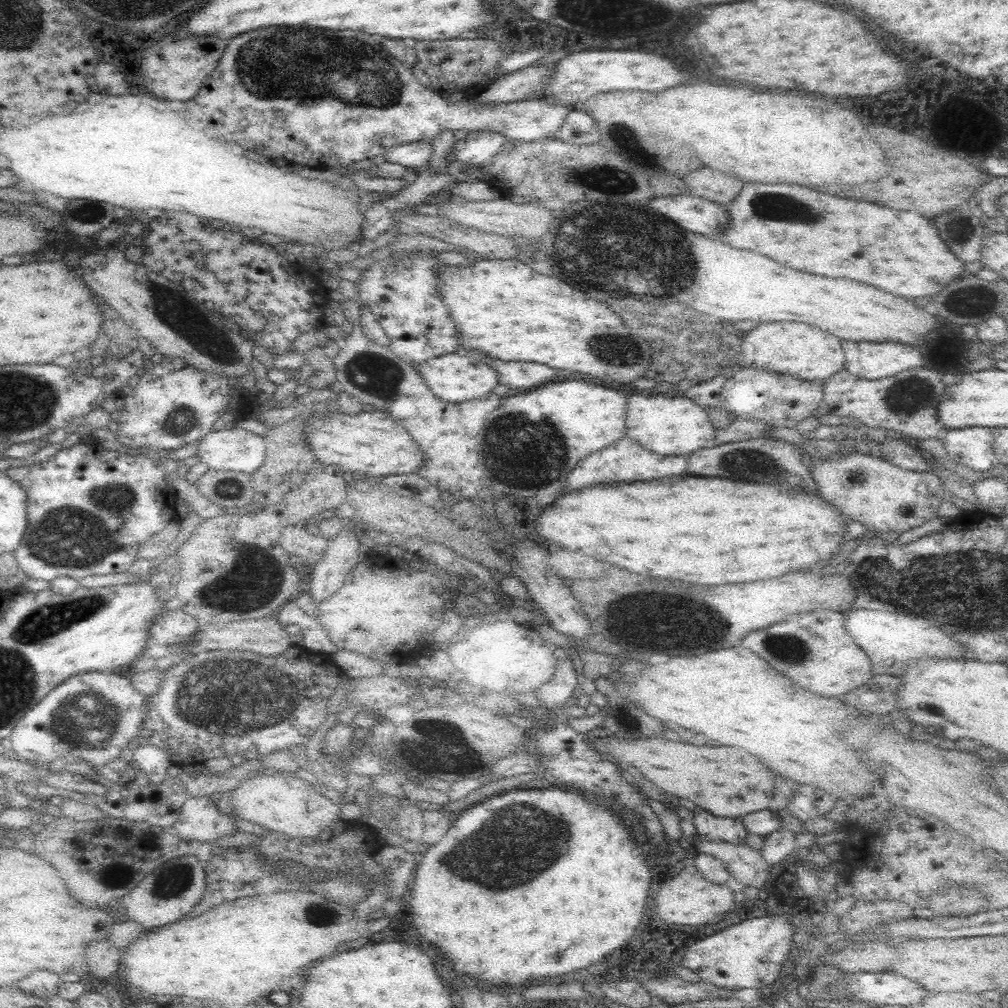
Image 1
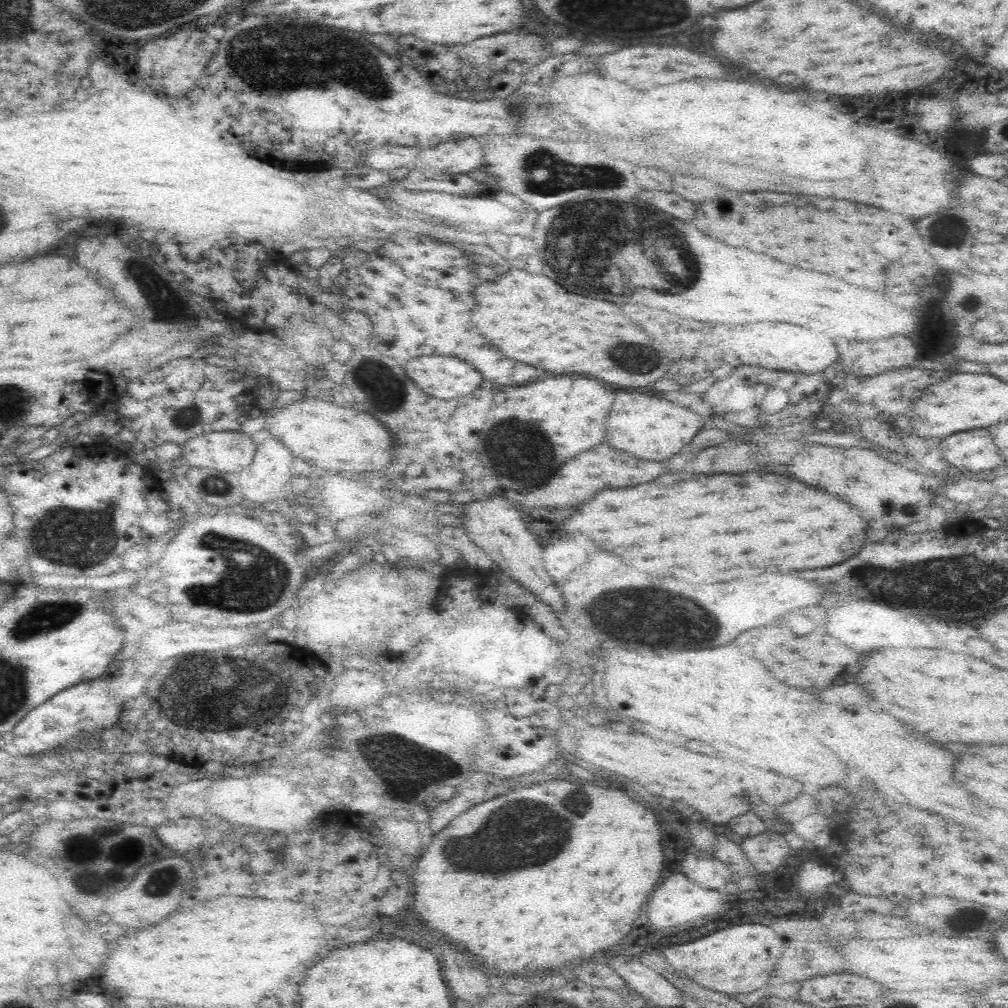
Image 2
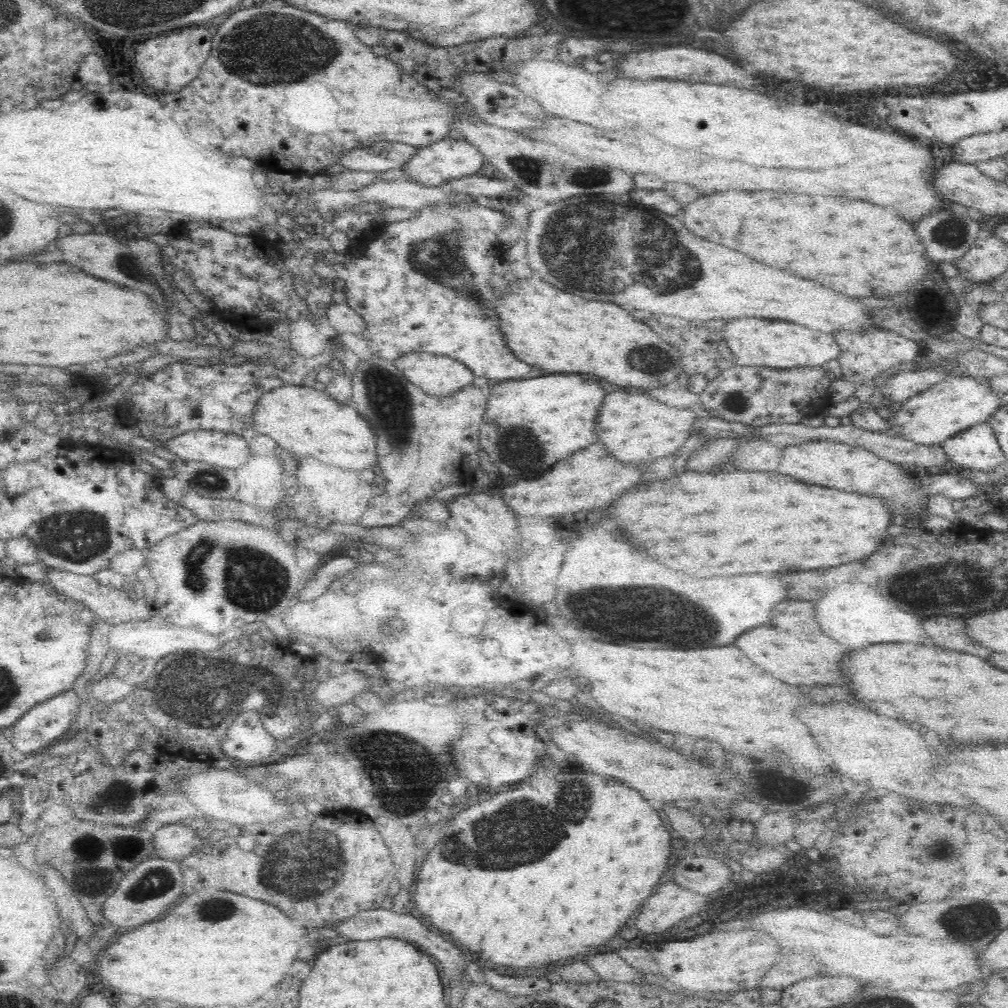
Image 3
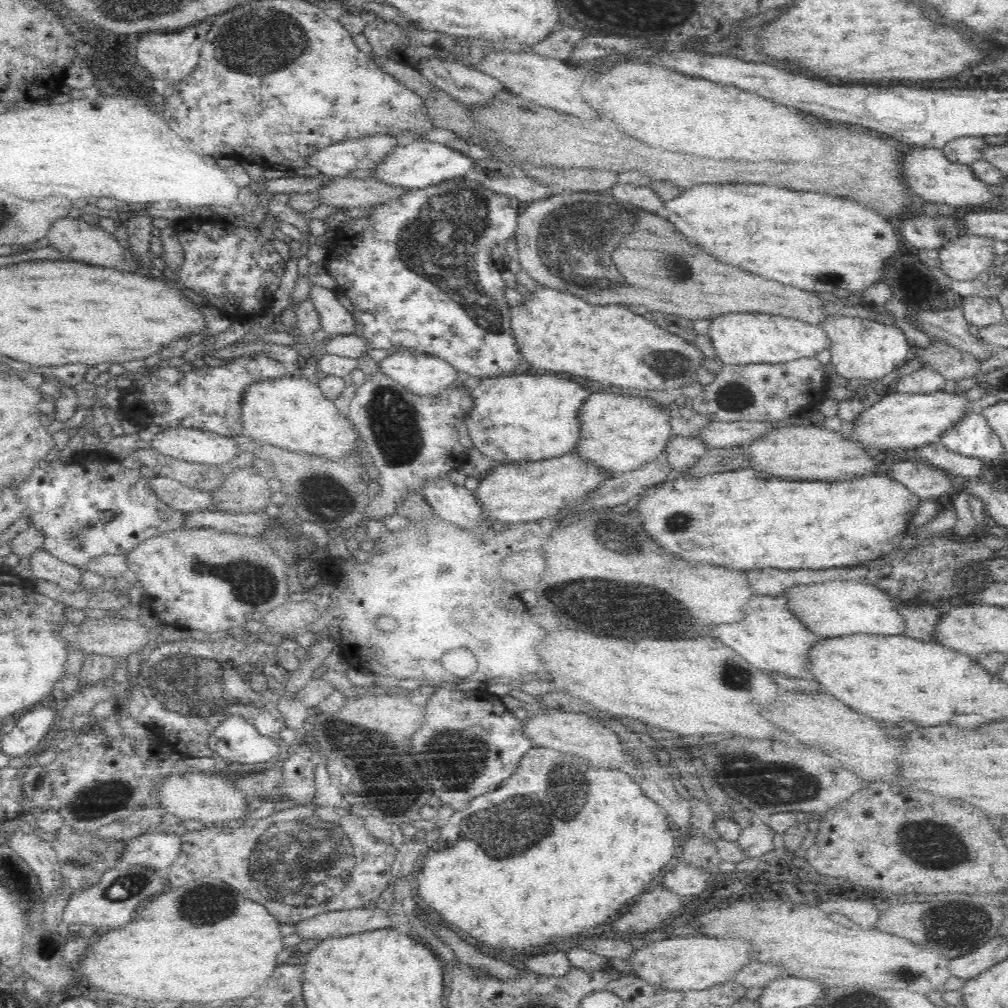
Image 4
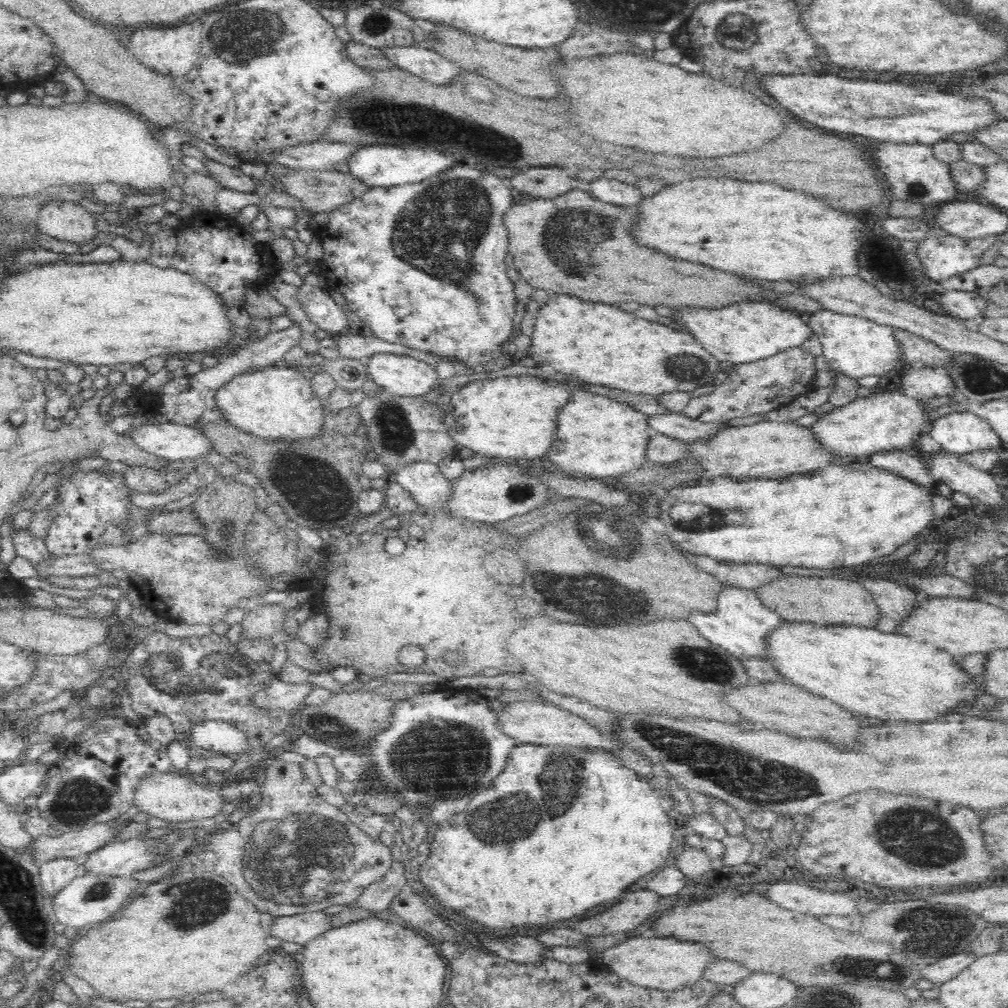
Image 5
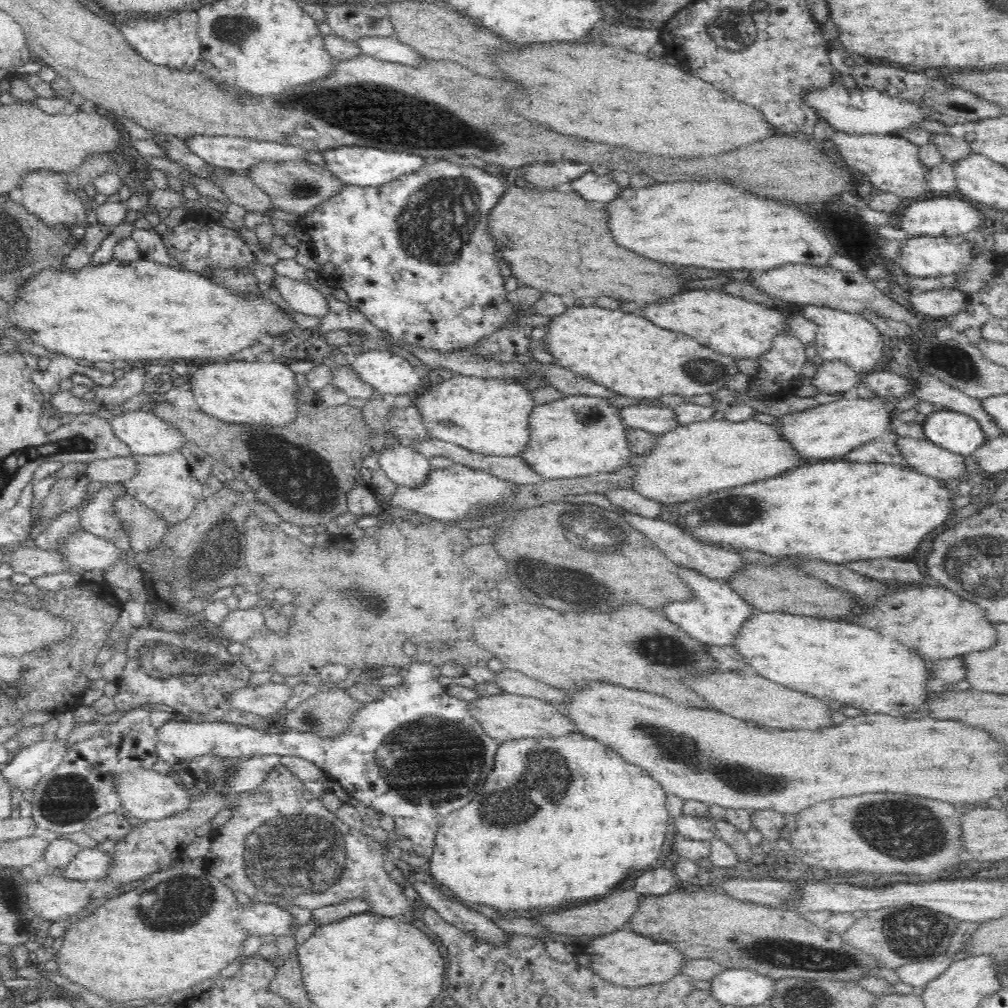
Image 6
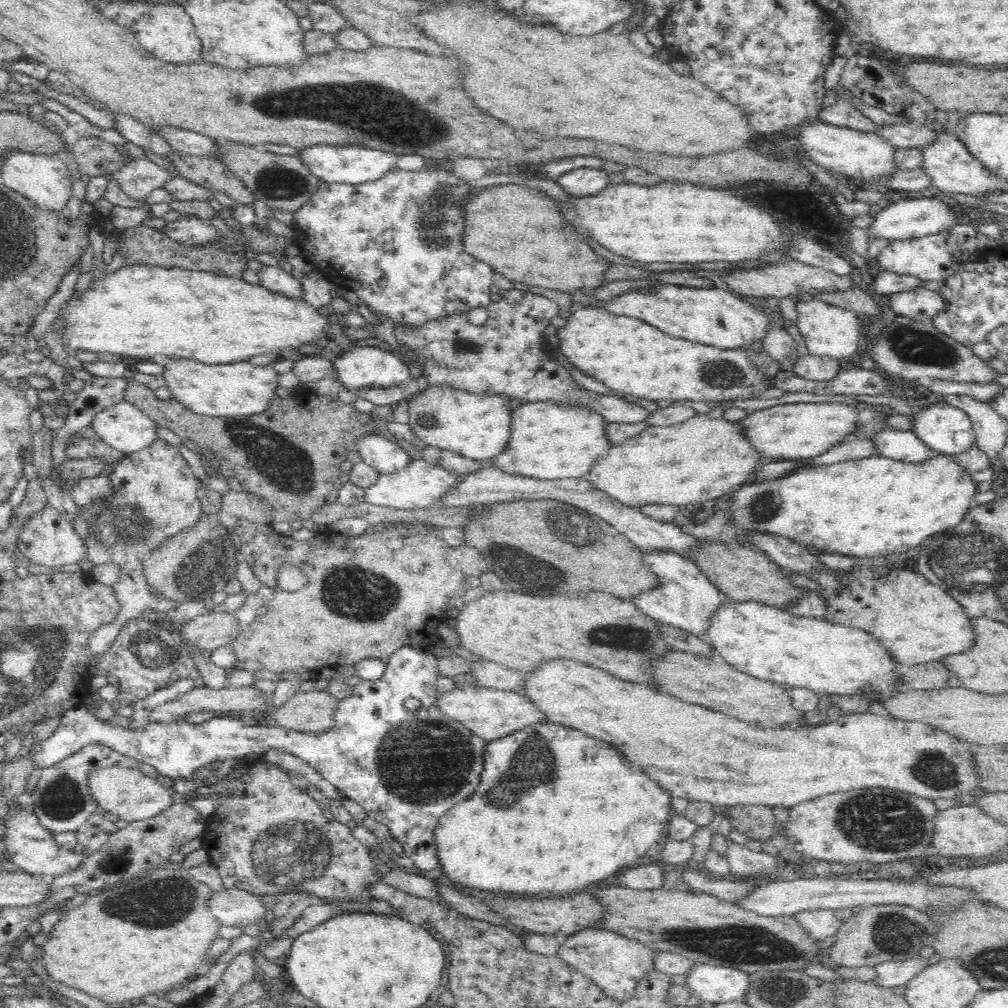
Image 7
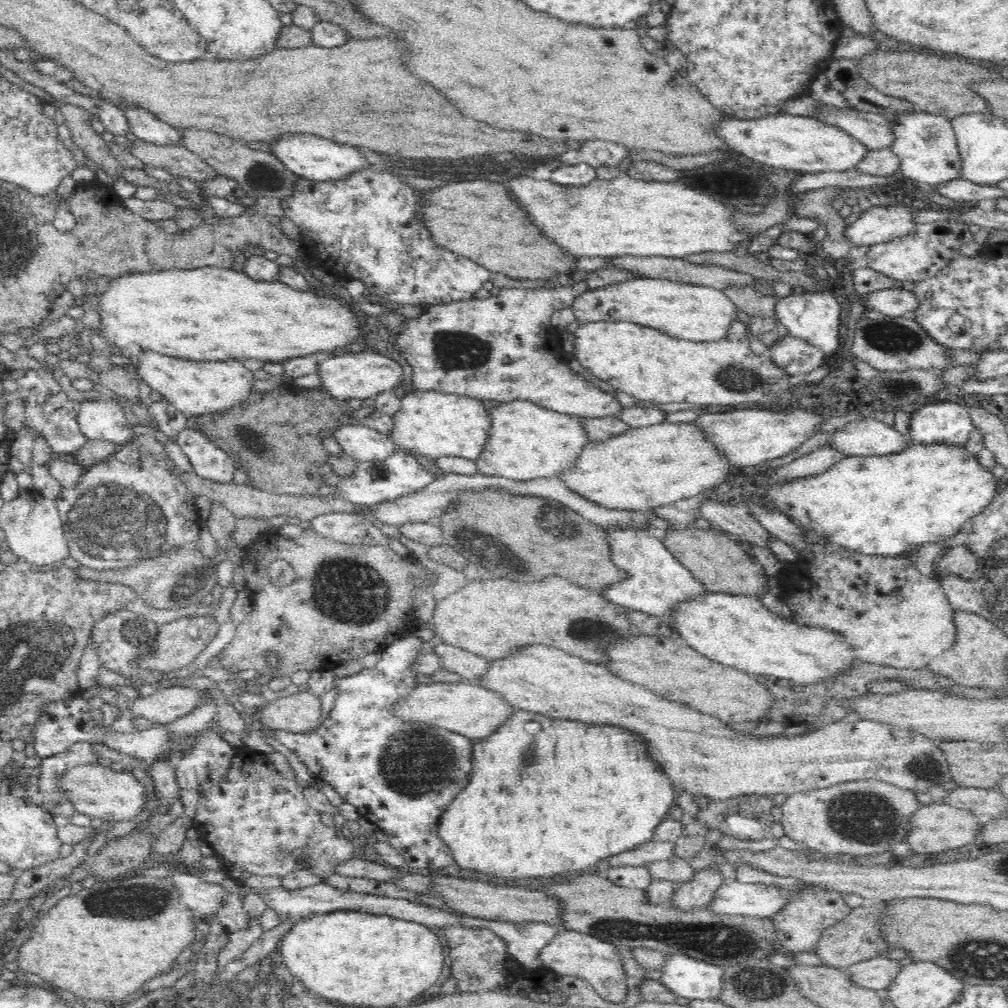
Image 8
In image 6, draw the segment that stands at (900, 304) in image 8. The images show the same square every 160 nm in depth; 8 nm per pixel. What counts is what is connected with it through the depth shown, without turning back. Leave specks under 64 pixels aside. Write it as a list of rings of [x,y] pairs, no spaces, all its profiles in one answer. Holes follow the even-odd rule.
[[[943,288],[932,291],[920,292],[910,298],[910,306],[915,312],[939,318],[950,317],[958,314],[968,306],[969,294],[956,290],[956,288]]]

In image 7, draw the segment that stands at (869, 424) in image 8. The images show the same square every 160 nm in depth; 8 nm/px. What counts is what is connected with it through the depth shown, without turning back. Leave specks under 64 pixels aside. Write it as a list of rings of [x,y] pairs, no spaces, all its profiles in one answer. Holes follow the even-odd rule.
[[[886,428],[871,438],[880,449],[880,454],[902,462],[926,463],[941,454],[939,450],[926,446],[914,431]]]

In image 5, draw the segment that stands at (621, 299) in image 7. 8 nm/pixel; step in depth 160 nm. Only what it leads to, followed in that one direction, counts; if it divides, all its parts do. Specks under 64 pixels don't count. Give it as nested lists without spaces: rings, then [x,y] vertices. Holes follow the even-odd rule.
[[[742,302],[740,305],[706,310],[675,310],[673,318],[692,334],[696,341],[719,362],[732,365],[746,364],[771,358],[780,353],[788,353],[806,345],[814,336],[814,330],[805,316],[792,310],[780,309],[762,302]]]

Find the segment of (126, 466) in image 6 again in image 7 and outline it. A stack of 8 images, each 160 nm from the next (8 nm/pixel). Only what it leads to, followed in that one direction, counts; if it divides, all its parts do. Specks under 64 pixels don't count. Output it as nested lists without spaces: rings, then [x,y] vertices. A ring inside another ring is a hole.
[[[100,439],[98,441],[86,440],[78,442],[76,446],[65,448],[65,452],[68,459],[82,460],[82,458],[91,458],[101,462],[105,473],[110,471],[125,456],[125,453],[112,448],[108,443]]]

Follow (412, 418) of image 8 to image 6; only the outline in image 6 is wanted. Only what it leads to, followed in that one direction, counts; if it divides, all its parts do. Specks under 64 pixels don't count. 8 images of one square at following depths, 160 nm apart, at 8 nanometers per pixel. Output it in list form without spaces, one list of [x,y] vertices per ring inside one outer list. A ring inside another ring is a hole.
[[[453,376],[429,391],[420,392],[416,406],[421,411],[426,427],[434,438],[458,444],[472,452],[494,456],[520,456],[530,444],[530,416],[537,408],[532,390],[513,380],[477,378],[476,376]]]

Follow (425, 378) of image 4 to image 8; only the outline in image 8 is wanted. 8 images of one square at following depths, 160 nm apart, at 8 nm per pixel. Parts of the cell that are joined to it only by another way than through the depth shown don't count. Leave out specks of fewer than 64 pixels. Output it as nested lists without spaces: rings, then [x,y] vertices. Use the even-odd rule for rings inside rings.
[[[354,352],[354,354],[326,355],[322,356],[322,362],[318,368],[318,375],[322,381],[320,388],[330,393],[337,400],[368,399],[391,389],[398,389],[402,377],[402,366],[383,356],[382,353]]]

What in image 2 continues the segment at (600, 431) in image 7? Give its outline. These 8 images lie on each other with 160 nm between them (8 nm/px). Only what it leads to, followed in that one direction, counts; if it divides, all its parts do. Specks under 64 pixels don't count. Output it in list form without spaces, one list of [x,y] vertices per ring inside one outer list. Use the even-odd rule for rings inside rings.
[[[620,392],[606,418],[604,442],[616,446],[620,452],[628,452],[636,459],[662,461],[674,454],[680,454],[682,448],[696,436],[698,430],[708,426],[711,419],[704,411],[683,408],[657,396]]]

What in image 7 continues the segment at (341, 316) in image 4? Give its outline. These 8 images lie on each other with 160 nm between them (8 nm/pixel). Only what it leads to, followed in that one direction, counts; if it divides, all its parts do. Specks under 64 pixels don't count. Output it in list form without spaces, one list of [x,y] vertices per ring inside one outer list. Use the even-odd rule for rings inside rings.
[[[268,265],[258,271],[258,276],[264,288],[283,294],[286,298],[304,300],[304,285],[295,273],[285,272],[276,265]]]

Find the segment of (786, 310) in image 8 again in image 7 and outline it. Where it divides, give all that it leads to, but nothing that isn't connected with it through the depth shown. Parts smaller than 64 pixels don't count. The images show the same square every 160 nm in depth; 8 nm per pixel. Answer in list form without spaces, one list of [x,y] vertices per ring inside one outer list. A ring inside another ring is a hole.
[[[813,298],[797,300],[796,309],[798,309],[796,326],[806,342],[809,354],[850,361],[864,349],[862,339],[865,329],[864,322],[854,311]]]

